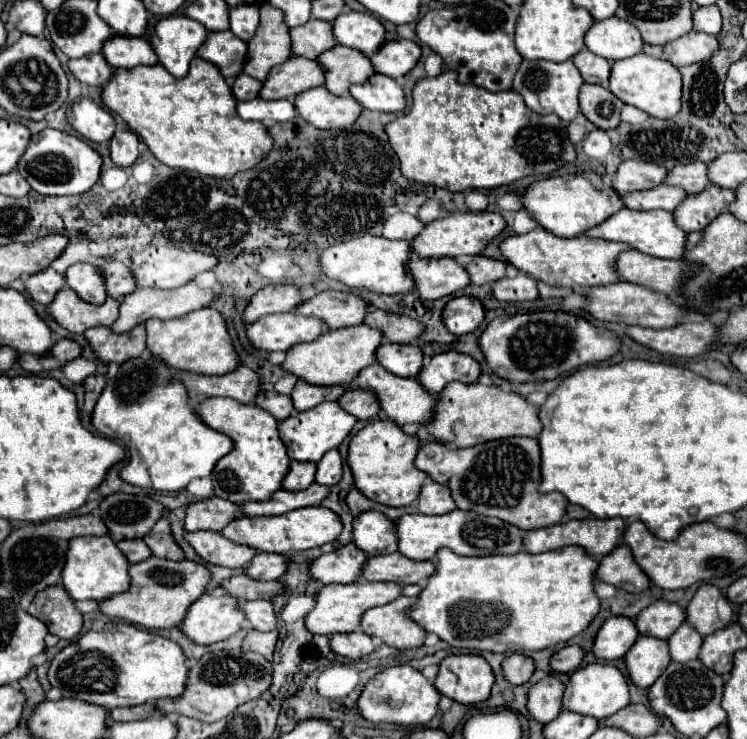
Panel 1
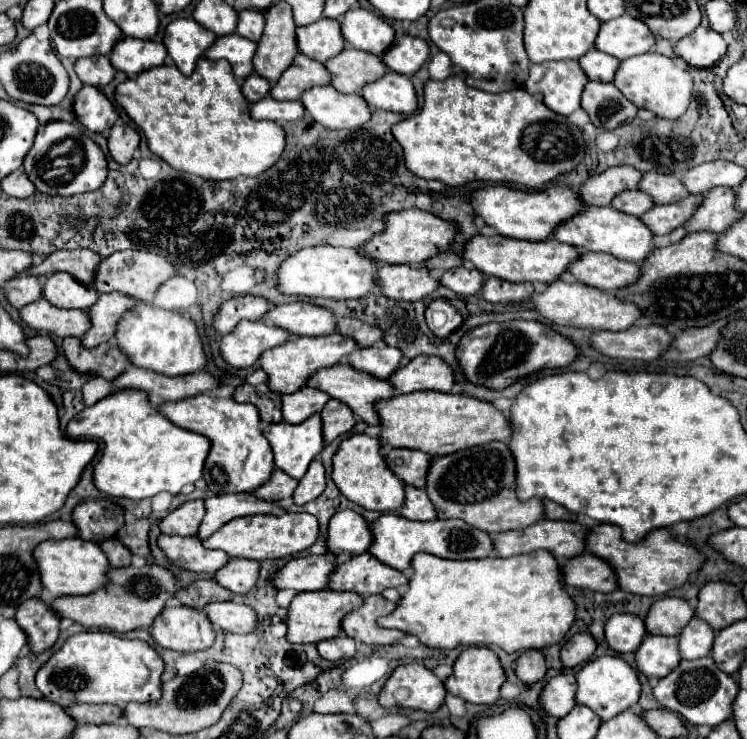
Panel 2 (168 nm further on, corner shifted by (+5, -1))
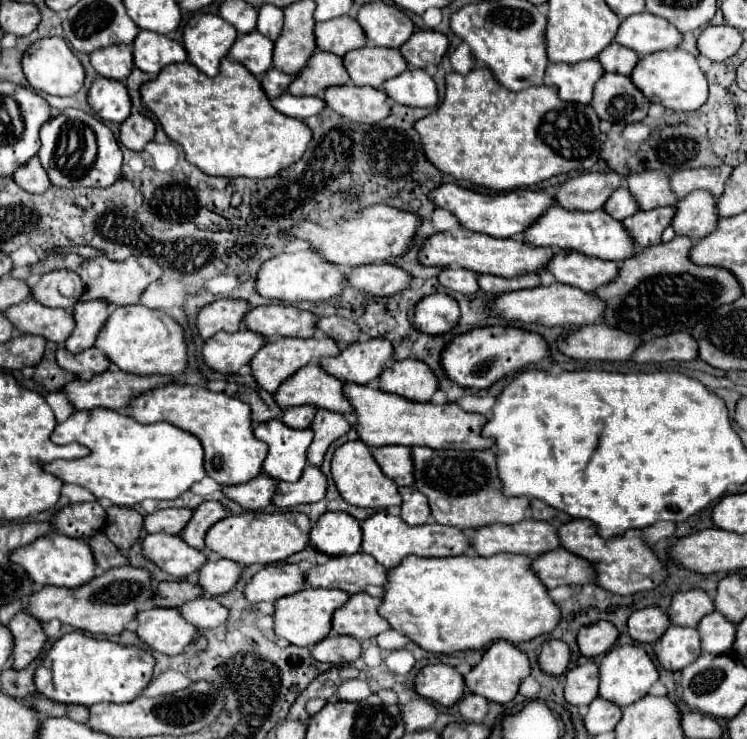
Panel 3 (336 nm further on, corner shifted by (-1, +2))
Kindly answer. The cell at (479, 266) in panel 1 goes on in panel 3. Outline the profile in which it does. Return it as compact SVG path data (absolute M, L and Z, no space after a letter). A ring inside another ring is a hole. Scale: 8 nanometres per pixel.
M462 267L442 269L438 275L438 281L442 287L452 289L452 291L460 291L460 293L476 293L478 291L476 273L462 269Z

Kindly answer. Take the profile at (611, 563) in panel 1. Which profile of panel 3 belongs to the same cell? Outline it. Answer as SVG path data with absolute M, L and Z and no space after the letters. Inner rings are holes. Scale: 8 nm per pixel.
M562 547L534 557L530 569L546 585L546 589L554 589L560 585L584 585L592 583L594 579L592 565L580 561L580 557L574 557Z

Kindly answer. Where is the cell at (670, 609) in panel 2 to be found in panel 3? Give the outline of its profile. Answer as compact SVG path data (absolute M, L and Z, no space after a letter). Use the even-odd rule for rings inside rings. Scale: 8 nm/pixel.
M690 589L684 593L676 593L672 597L672 605L668 609L670 621L682 627L696 627L698 621L714 611L714 601L702 589Z

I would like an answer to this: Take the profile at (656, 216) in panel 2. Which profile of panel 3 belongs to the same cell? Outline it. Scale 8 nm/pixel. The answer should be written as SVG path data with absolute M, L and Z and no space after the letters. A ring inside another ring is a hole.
M658 207L650 211L638 211L626 217L622 225L634 237L634 245L650 247L660 243L660 235L670 225L672 217L674 217L674 207Z

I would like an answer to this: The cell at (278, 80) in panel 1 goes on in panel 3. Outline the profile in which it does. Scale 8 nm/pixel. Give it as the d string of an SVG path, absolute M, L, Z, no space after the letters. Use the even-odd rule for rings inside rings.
M316 51L308 65L294 77L288 91L292 95L322 95L328 87L344 83L350 83L350 77L342 57L328 51Z

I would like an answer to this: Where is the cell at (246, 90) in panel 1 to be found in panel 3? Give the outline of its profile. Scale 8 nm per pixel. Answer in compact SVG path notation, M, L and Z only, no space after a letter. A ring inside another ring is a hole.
M272 67L262 77L262 87L264 87L266 95L270 99L274 99L274 97L278 97L278 95L282 95L282 93L288 91L288 85L292 83L292 79L294 79L292 75L286 75L286 73L282 73L282 71L278 71L278 69Z

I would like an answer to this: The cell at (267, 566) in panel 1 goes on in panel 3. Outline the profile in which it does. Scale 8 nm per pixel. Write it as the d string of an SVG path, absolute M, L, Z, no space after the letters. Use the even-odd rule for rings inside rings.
M216 559L216 561L206 561L202 565L196 581L206 597L216 597L234 589L236 581L240 579L240 573L242 565L236 565L234 561L228 559Z

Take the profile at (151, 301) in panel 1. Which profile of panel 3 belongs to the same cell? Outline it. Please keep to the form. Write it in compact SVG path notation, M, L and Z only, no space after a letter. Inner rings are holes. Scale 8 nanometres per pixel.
M104 301L78 303L74 307L74 323L76 323L74 333L66 339L64 347L70 353L80 353L80 351L92 347L106 317L108 317L108 303L104 303Z

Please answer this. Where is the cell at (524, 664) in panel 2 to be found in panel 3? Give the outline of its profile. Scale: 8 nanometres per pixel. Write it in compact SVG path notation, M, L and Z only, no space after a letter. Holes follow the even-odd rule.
M550 639L542 645L542 653L538 659L544 673L562 675L570 663L570 647L560 639Z

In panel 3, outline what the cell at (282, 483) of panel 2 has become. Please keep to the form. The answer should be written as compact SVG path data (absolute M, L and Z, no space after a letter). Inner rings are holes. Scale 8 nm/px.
M258 475L252 481L246 481L242 485L222 487L222 493L230 501L234 501L234 503L242 505L244 509L250 509L250 511L258 511L258 509L268 507L274 491L276 491L276 483L264 475Z

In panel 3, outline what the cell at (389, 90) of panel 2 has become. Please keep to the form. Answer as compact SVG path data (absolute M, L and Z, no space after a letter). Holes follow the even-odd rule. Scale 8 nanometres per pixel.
M408 69L384 83L390 99L408 107L434 107L438 103L438 89L434 79L424 69Z

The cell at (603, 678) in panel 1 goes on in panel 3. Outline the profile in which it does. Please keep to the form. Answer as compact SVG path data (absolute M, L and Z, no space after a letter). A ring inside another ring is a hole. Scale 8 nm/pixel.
M624 645L624 647L614 647L612 651L606 653L606 657L600 663L600 697L626 707L644 695L648 695L650 687L658 681L658 669L652 661L652 657L640 647L640 645Z

